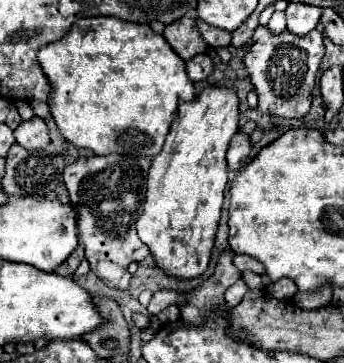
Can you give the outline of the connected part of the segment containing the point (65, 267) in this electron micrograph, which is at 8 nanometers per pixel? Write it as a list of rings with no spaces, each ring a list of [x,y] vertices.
[[[82,243],[74,249],[74,253],[58,267],[58,269],[54,269],[58,275],[72,275],[74,271],[76,271],[76,267],[80,265],[80,261],[84,259],[84,253],[82,253]]]

